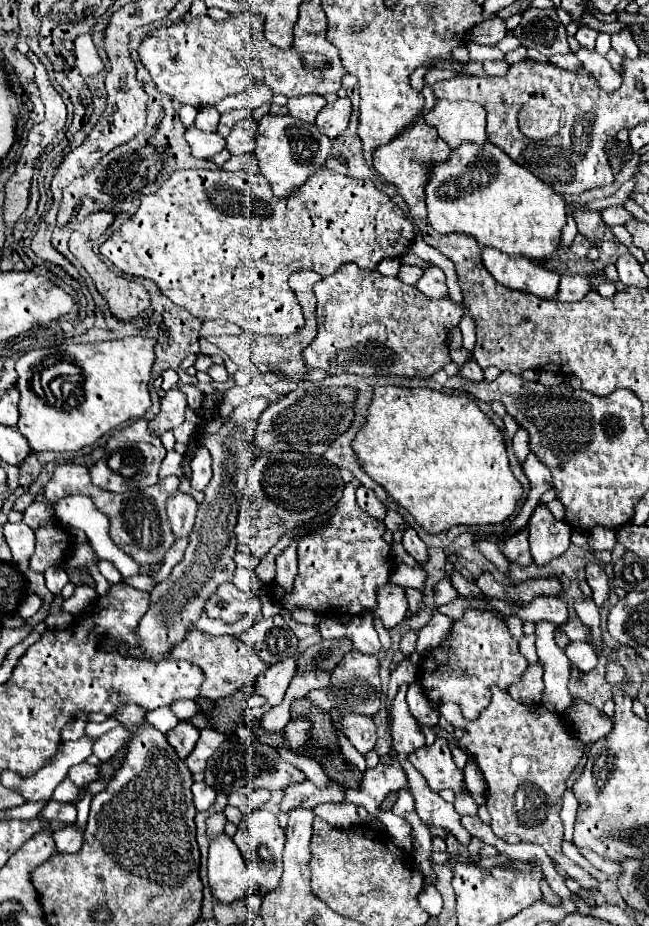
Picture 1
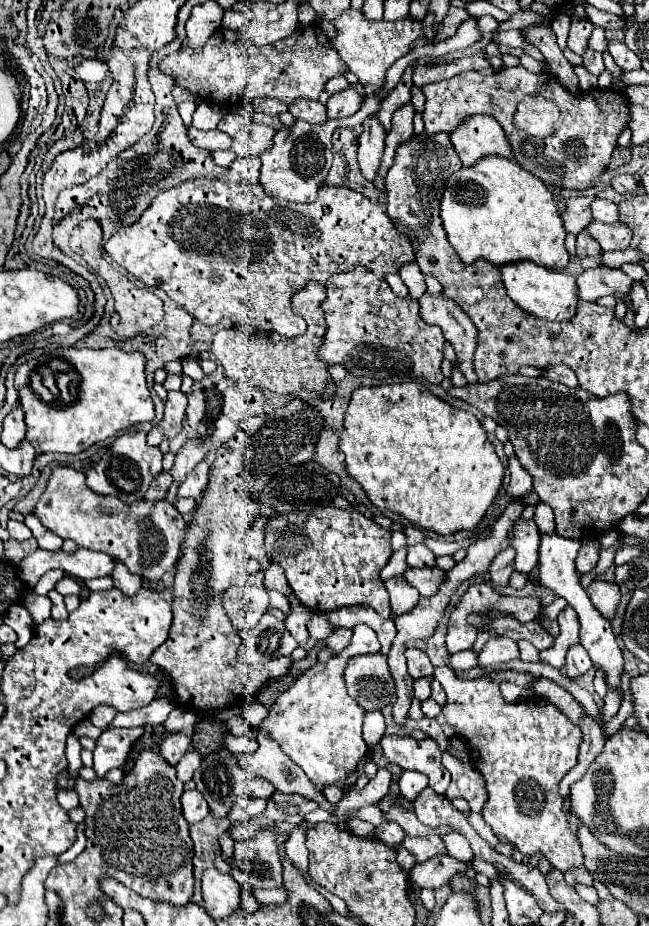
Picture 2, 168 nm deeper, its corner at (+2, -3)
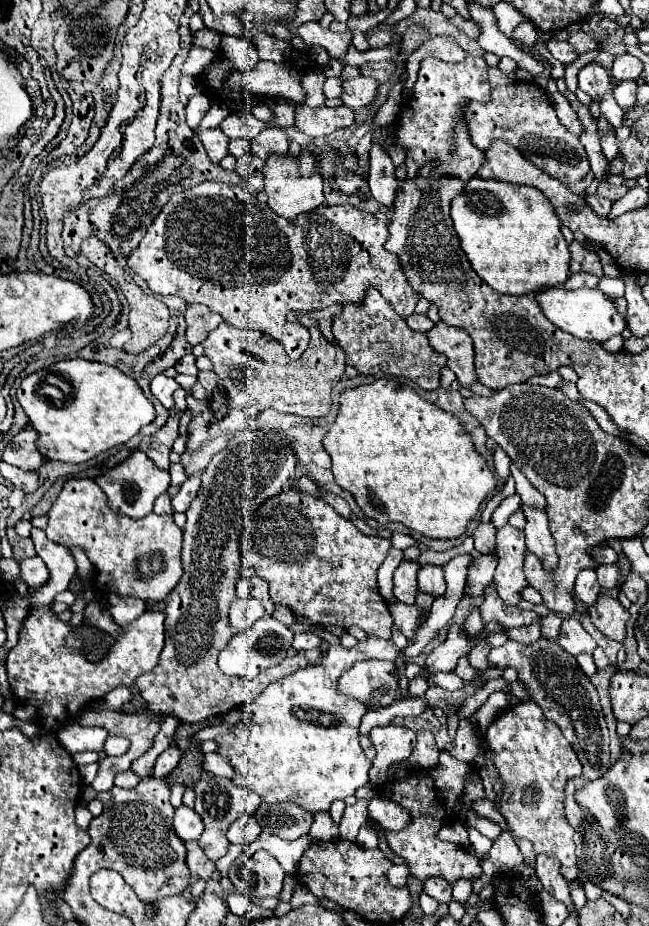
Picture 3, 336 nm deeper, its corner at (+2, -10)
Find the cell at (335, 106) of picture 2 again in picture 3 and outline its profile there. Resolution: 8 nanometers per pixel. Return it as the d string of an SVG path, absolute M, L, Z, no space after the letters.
M357 75L353 79L347 79L343 83L343 103L351 109L361 109L369 103L375 101L377 91L379 91L379 81L375 77L365 77L365 75Z

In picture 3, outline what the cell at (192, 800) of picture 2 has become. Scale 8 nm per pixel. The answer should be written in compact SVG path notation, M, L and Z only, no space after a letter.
M181 805L179 809L175 809L173 829L175 829L177 837L181 837L181 841L185 841L185 843L195 841L195 839L199 839L201 831L203 831L203 821L191 807Z

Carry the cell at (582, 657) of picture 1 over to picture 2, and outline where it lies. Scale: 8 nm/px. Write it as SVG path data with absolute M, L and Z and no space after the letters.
M573 644L567 652L567 662L565 662L565 674L569 678L579 678L585 672L593 668L591 658L587 656L587 650L581 644Z

